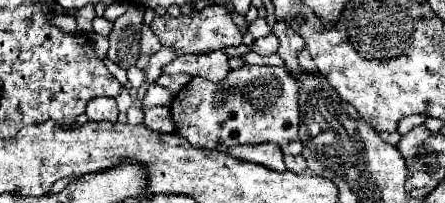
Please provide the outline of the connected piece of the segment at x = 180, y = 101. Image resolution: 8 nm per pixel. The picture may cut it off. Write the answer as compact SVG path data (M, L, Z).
M245 65L235 69L221 83L211 83L201 77L193 77L173 99L171 117L175 133L185 137L193 147L207 147L213 151L227 151L231 145L259 145L277 143L283 155L299 155L303 145L297 135L299 127L299 105L297 105L297 83L281 67L269 65Z

